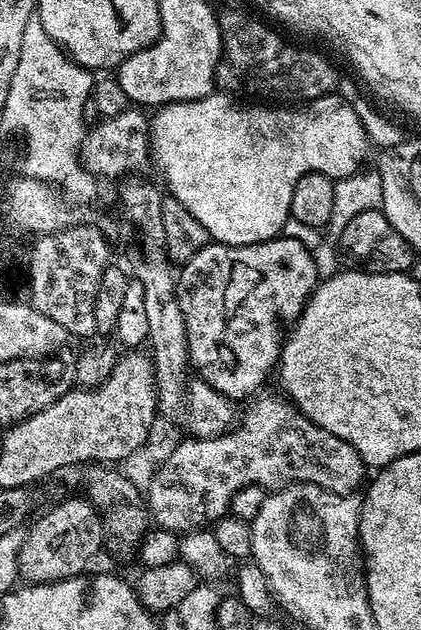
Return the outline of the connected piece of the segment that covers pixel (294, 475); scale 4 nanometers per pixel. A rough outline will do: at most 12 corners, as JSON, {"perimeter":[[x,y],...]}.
{"perimeter":[[279,393],[149,477],[159,529],[189,532],[247,486],[356,494],[366,467]]}

